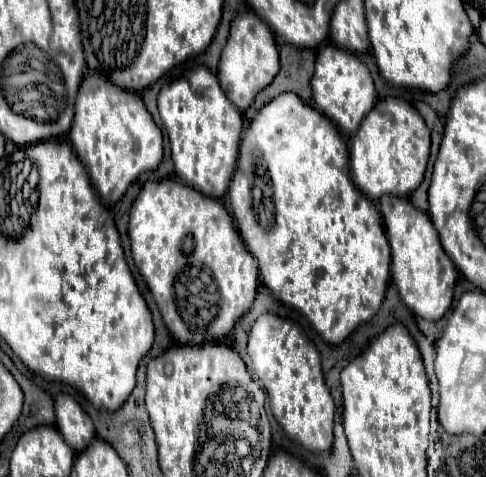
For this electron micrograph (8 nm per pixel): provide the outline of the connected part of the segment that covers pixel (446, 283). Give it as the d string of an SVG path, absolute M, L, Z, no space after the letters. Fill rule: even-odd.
M385 195L379 201L379 211L391 245L391 279L399 289L399 297L417 317L429 321L441 319L453 301L457 269L445 255L431 219L409 199L393 195Z

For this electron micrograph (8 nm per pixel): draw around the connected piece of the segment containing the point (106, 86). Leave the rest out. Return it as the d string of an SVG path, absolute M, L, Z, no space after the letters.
M89 75L81 83L69 141L79 155L79 161L87 167L91 185L107 207L115 205L141 173L155 171L163 157L161 129L145 109L143 99L115 87L101 75Z

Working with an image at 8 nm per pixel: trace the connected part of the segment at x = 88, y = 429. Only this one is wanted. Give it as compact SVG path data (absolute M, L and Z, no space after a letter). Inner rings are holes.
M57 395L55 399L57 411L57 431L63 435L65 443L75 451L85 451L89 443L95 439L95 427L91 417L79 407L79 403L71 395Z

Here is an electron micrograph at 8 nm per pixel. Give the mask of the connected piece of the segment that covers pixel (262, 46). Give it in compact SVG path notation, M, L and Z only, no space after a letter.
M253 11L241 13L231 23L231 33L221 53L219 71L217 71L219 85L223 87L231 103L235 103L235 107L241 113L245 113L249 105L253 103L253 99L257 97L257 93L265 89L275 79L277 73L279 73L279 53L277 53L277 45L275 45L271 29Z

